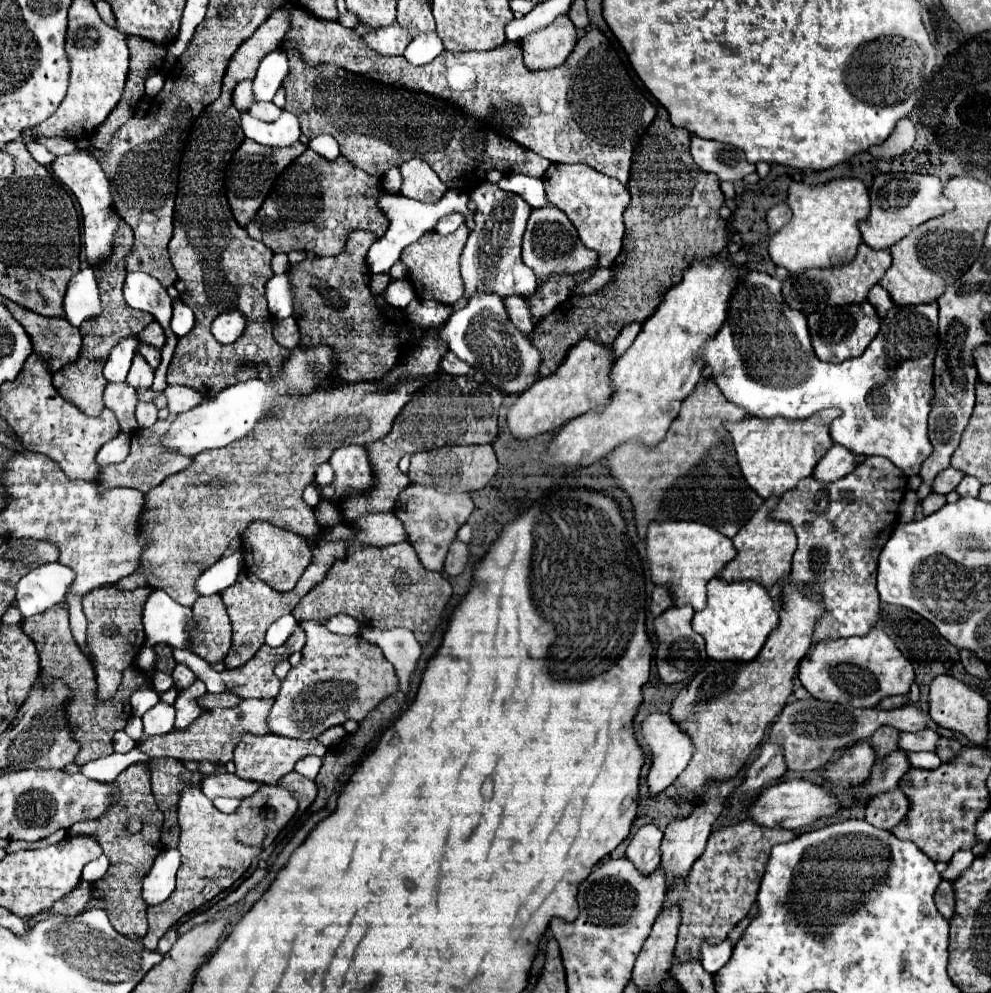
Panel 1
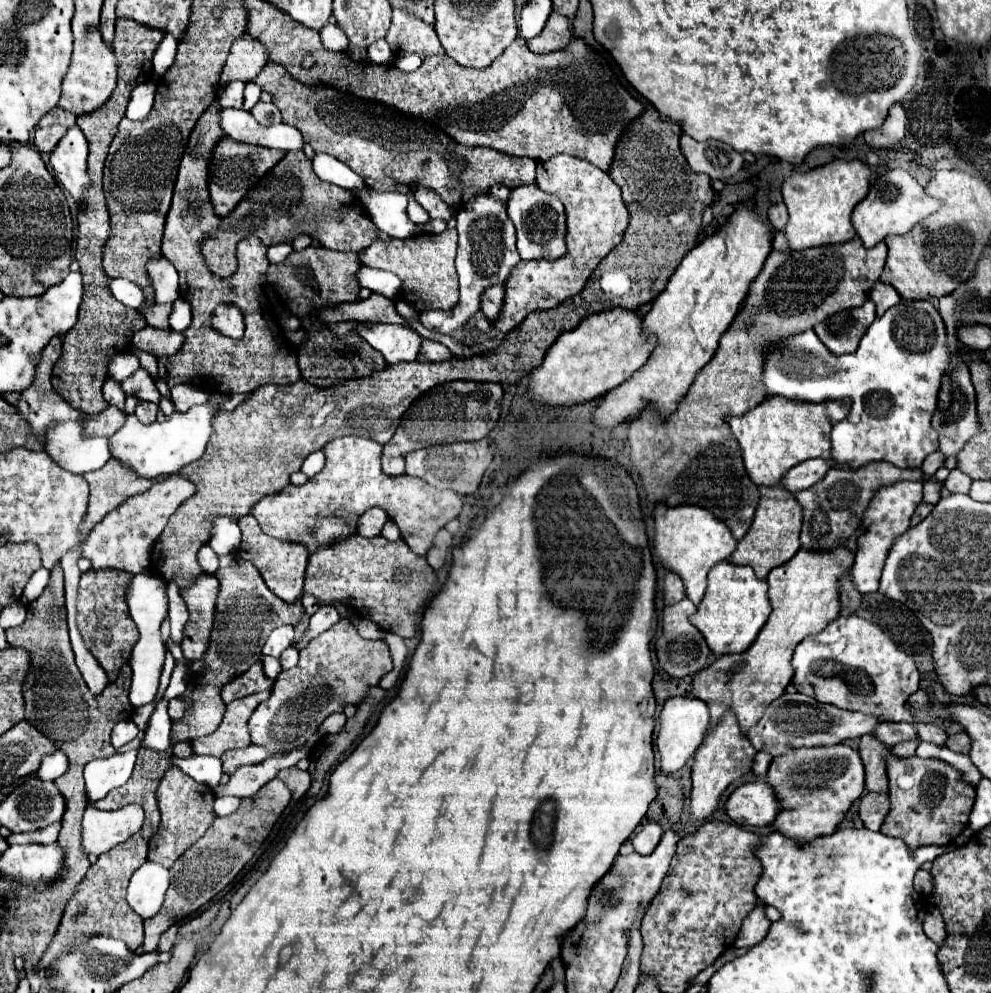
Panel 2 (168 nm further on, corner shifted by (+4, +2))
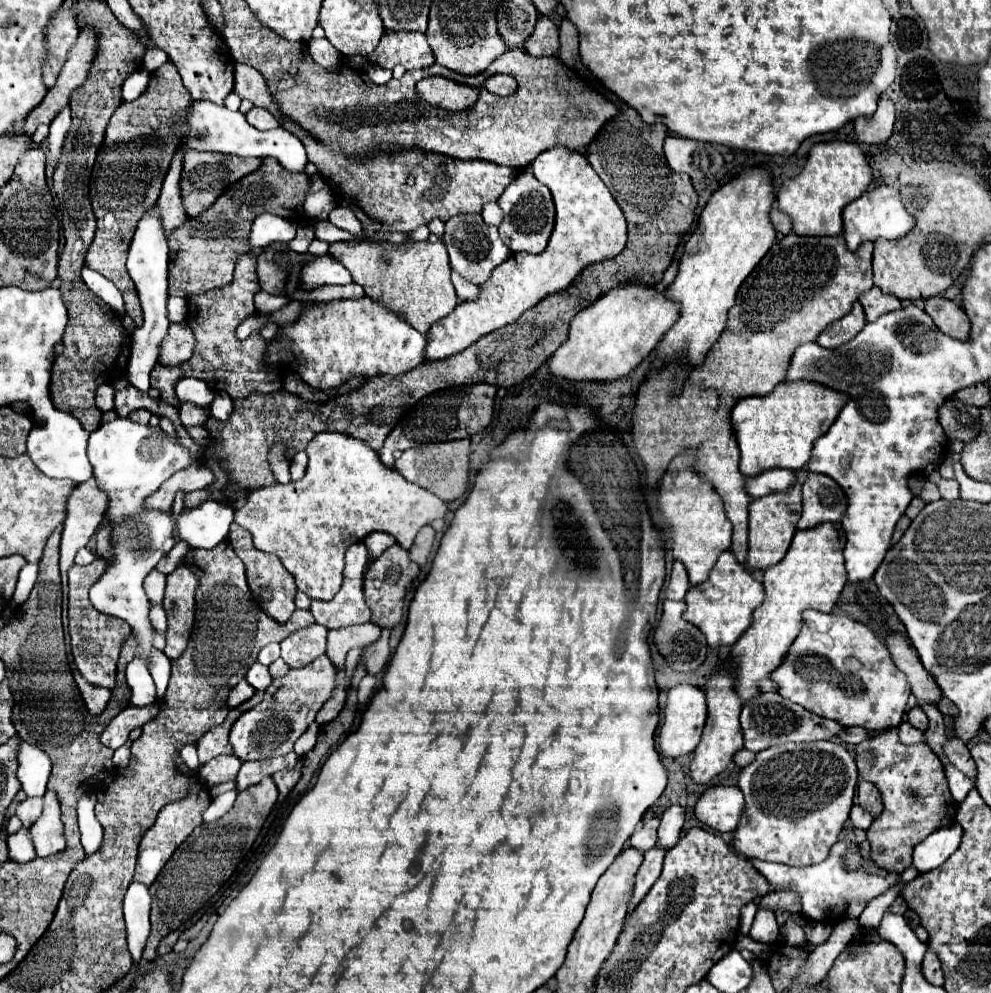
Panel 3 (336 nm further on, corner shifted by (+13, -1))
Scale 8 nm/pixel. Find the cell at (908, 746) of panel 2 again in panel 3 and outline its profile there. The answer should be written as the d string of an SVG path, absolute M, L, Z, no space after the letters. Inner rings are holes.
M903 722L899 726L899 742L901 744L911 746L911 744L919 744L921 740L923 740L923 734L917 728L913 728L909 722Z

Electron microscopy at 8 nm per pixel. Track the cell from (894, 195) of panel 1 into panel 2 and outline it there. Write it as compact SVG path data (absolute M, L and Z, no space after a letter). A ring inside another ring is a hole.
M894 169L882 175L872 187L870 193L866 195L864 201L860 201L852 213L852 225L862 239L864 247L874 247L876 243L884 241L888 235L904 235L908 233L914 225L918 225L922 219L926 219L930 213L940 209L940 201L926 195L924 189L918 185L918 181L902 171Z

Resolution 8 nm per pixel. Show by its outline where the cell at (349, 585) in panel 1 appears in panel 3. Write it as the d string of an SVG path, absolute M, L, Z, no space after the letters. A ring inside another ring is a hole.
M399 544L389 546L379 558L371 560L367 574L365 574L365 584L363 584L363 594L365 602L371 610L371 622L377 624L379 628L389 628L393 630L401 618L403 618L403 600L407 594L409 584L417 578L419 566L409 558L409 552L403 550Z

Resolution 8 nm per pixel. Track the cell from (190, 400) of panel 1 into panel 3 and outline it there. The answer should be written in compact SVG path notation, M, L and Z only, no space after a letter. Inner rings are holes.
M183 402L183 404L179 406L179 418L181 418L183 426L201 426L201 424L209 418L209 414L207 414L201 406Z

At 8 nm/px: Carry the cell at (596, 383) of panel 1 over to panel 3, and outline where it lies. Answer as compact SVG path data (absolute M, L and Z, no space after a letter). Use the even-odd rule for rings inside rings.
M637 282L615 288L571 320L567 340L547 362L549 374L571 382L615 382L651 354L677 318L679 306L655 288Z

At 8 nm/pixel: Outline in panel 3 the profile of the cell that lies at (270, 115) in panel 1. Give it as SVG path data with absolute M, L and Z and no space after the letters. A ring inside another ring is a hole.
M253 106L247 112L247 122L251 126L255 126L257 130L271 130L271 128L279 126L279 122L275 120L275 116L271 112L267 112L265 108L257 108L257 106Z

